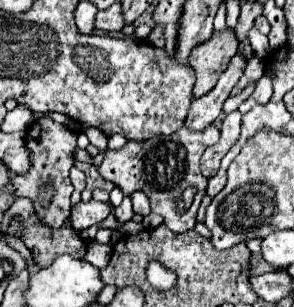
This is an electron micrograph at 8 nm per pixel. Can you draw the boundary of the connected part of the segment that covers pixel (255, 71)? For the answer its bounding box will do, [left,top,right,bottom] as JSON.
[232,56,264,95]

